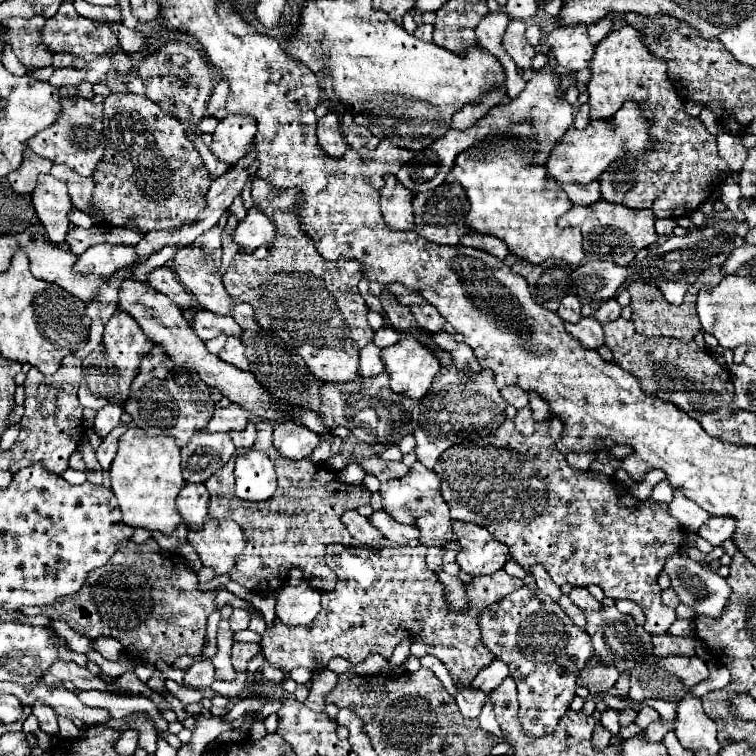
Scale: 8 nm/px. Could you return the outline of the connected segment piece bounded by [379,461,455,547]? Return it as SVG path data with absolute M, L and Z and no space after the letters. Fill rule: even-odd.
M413 463L409 473L401 479L393 479L393 481L385 481L381 483L381 501L383 501L383 509L397 521L403 525L415 525L421 535L421 543L427 547L443 547L449 541L455 541L455 533L451 529L451 517L449 517L449 507L445 503L445 499L441 497L439 491L439 477L435 471L427 469L423 463Z

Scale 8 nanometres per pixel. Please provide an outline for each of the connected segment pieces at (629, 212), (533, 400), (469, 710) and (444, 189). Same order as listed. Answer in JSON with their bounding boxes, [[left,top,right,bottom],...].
[[559,201,657,265],[529,391,549,421],[455,687,487,719],[413,181,471,245]]

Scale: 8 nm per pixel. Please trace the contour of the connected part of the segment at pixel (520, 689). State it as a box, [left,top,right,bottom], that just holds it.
[477,583,591,737]

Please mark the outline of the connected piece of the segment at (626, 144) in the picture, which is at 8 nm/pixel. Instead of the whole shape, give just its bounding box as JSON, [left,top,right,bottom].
[547,103,649,183]

